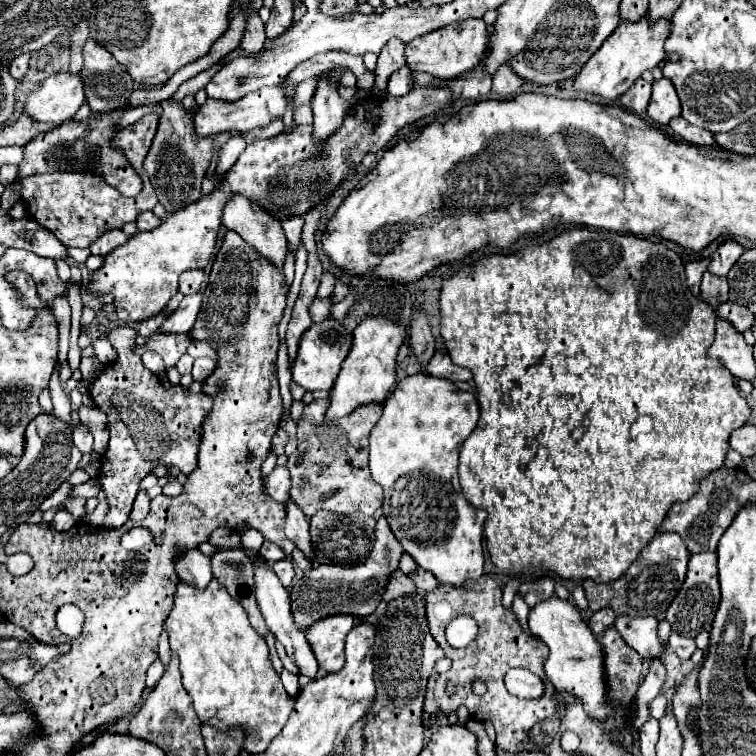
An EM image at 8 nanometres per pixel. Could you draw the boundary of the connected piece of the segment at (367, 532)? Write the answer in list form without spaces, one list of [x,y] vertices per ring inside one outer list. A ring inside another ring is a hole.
[[[318,511],[310,519],[310,535],[312,535],[312,549],[316,563],[330,563],[340,567],[354,567],[368,559],[368,551],[372,551],[376,519],[364,513],[356,515],[336,515],[332,511]]]

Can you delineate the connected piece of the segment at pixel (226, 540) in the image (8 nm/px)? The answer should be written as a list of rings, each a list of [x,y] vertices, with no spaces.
[[[218,528],[209,537],[209,543],[214,546],[222,546],[227,549],[236,549],[240,546],[241,537],[228,528]]]

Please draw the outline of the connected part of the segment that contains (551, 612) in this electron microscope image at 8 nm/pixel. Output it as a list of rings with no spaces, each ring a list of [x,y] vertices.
[[[552,595],[544,603],[536,603],[536,607],[530,609],[528,615],[528,627],[532,635],[542,639],[546,645],[550,645],[550,657],[546,661],[546,677],[554,683],[560,691],[570,691],[578,699],[582,699],[584,709],[598,721],[602,721],[604,729],[614,731],[618,739],[622,741],[624,749],[630,751],[632,735],[630,727],[626,725],[626,719],[620,719],[620,713],[612,713],[612,707],[606,705],[606,685],[604,685],[604,657],[602,647],[588,629],[588,625],[582,621],[576,605],[572,605],[566,599],[560,599]]]

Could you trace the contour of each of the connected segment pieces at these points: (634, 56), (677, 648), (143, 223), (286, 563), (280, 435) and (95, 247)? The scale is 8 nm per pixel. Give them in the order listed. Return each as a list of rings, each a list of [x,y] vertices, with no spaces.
[[[644,15],[640,23],[620,23],[616,31],[602,43],[596,55],[592,55],[592,59],[576,75],[576,89],[598,93],[604,99],[620,97],[642,75],[642,71],[654,69],[664,59],[664,41],[668,39],[668,31],[672,31],[670,19],[660,19],[660,23],[652,23],[648,15]]]
[[[676,633],[670,635],[668,645],[670,645],[670,649],[672,649],[682,661],[690,659],[690,655],[696,651],[696,643],[694,643],[694,639],[690,639],[690,637],[682,637],[682,635],[676,635]]]
[[[146,211],[142,213],[138,219],[136,219],[136,225],[138,225],[138,231],[152,231],[160,225],[162,221],[152,213],[152,211]]]
[[[290,559],[276,561],[276,563],[274,563],[274,571],[276,571],[276,575],[280,577],[282,585],[284,585],[284,587],[290,587],[292,577],[294,577],[294,567],[292,567],[292,561],[290,561]]]
[[[279,428],[272,439],[272,451],[274,451],[276,455],[284,454],[288,440],[288,434],[283,429]]]
[[[114,229],[114,231],[106,231],[104,235],[100,235],[92,245],[90,245],[90,251],[92,255],[108,255],[112,249],[120,247],[128,237],[124,235],[124,231],[120,229]]]

